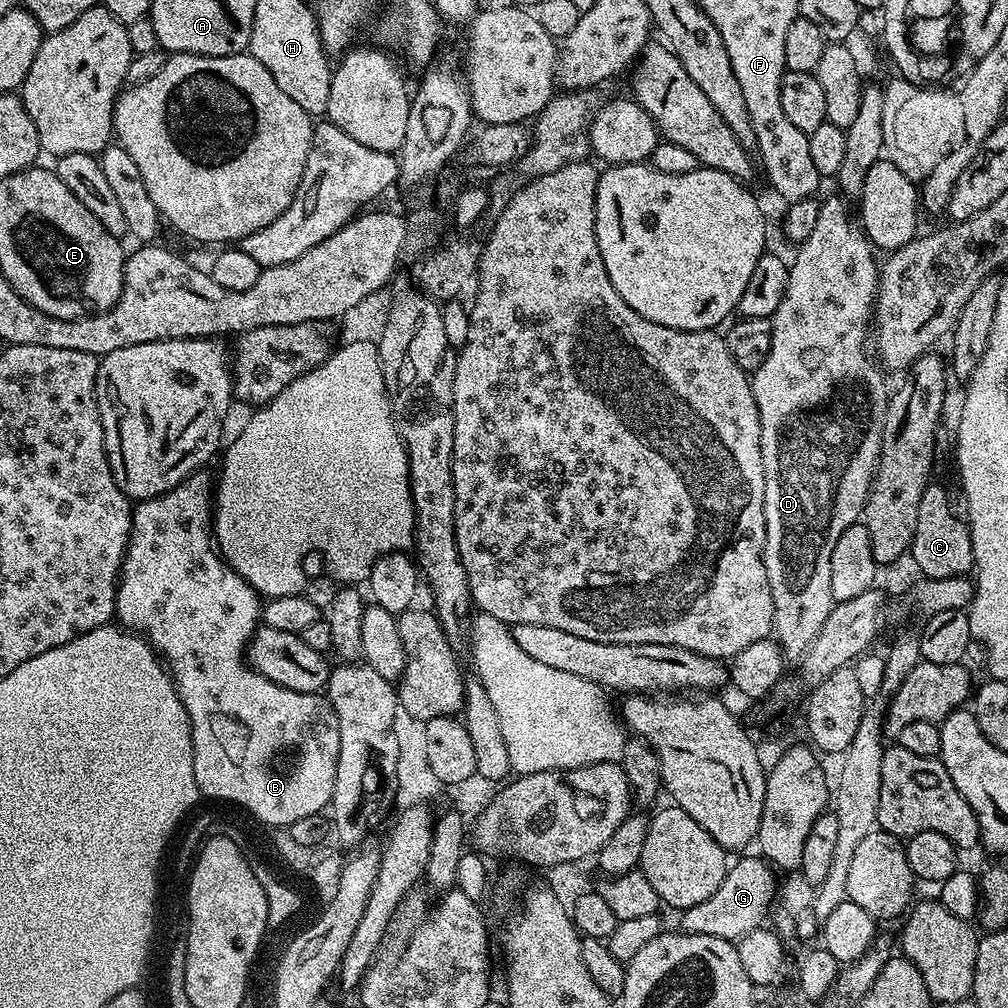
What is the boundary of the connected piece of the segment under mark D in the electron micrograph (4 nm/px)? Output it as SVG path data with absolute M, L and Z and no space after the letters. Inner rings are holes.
M843 195L823 197L818 210L818 222L814 226L810 238L795 249L796 261L791 261L788 270L788 285L784 291L782 302L773 316L772 341L770 354L762 362L762 366L751 373L752 393L760 415L760 449L762 450L762 466L766 478L766 494L764 495L764 521L766 522L766 542L764 543L764 565L770 582L770 594L774 602L774 618L772 627L775 639L789 661L799 661L808 651L810 642L822 630L822 622L830 614L833 606L830 590L830 554L834 554L834 542L842 538L842 530L861 519L864 504L868 501L868 492L872 489L872 475L876 473L876 463L880 457L882 446L882 430L890 399L890 387L884 381L885 373L875 359L868 357L870 352L870 325L874 320L876 307L876 285L880 282L878 260L872 257L873 249L868 243L864 229L855 219L848 217L849 201Z

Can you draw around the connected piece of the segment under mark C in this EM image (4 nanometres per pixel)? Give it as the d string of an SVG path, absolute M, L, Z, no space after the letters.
M929 482L926 490L922 490L922 502L918 502L918 526L914 530L910 549L910 557L920 567L919 575L930 580L971 573L976 563L967 523L956 517L948 501L948 492L942 485L940 482Z

